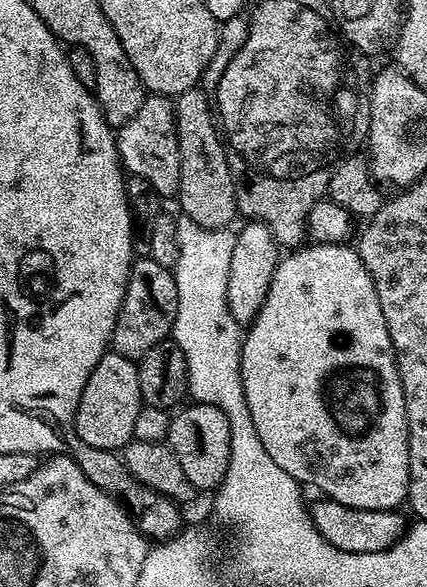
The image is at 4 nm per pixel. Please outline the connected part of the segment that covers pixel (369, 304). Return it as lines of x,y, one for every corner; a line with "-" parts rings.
315,243
290,250
280,260
271,277
267,297
259,313
248,324
241,340
241,380
247,397
247,409
251,409
251,421
255,421
255,433
263,441
263,449
271,453
275,465
302,485
310,483
321,490
326,499
339,501
351,509
383,509
392,511
406,502
409,494
409,422
405,408
405,394
397,368
397,355
393,351
391,333
387,333
387,321
383,321
383,309
379,309
379,293
367,273
367,265
359,257
356,246
343,243

